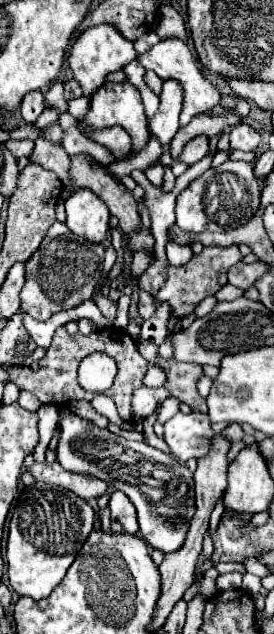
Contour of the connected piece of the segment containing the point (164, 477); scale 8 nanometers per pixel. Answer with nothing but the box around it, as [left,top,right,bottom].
[56,412,194,554]

